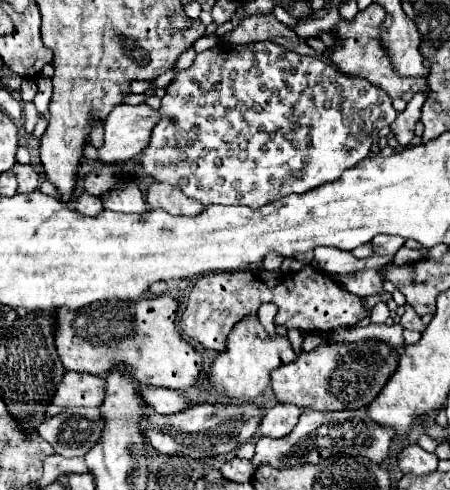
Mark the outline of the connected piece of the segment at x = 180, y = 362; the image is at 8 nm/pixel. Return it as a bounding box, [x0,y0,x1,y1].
[55,296,203,388]

